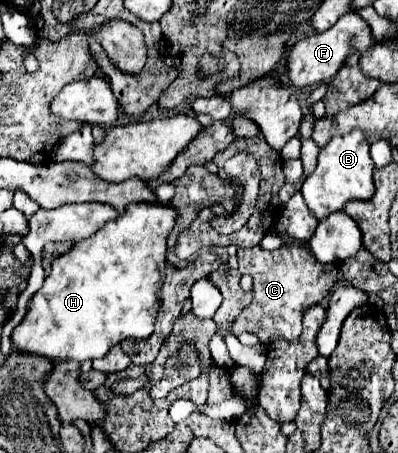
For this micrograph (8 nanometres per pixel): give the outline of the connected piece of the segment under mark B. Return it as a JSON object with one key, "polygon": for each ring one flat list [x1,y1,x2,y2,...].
{"polygon":[[352,131,348,135,330,139,330,143,320,149,316,169,306,177,302,185,302,195,310,213,316,219,326,219,326,215,342,209,346,201,370,199,374,195,372,171,374,163,370,157,370,143,360,131]]}

